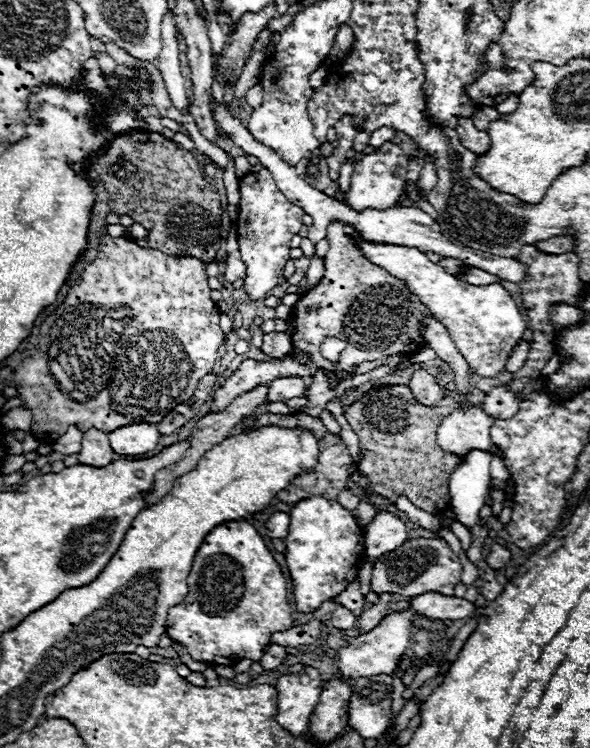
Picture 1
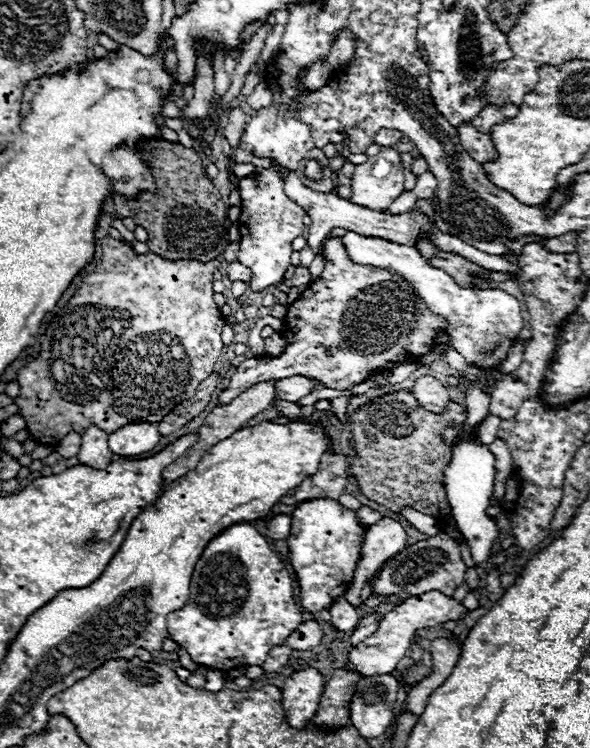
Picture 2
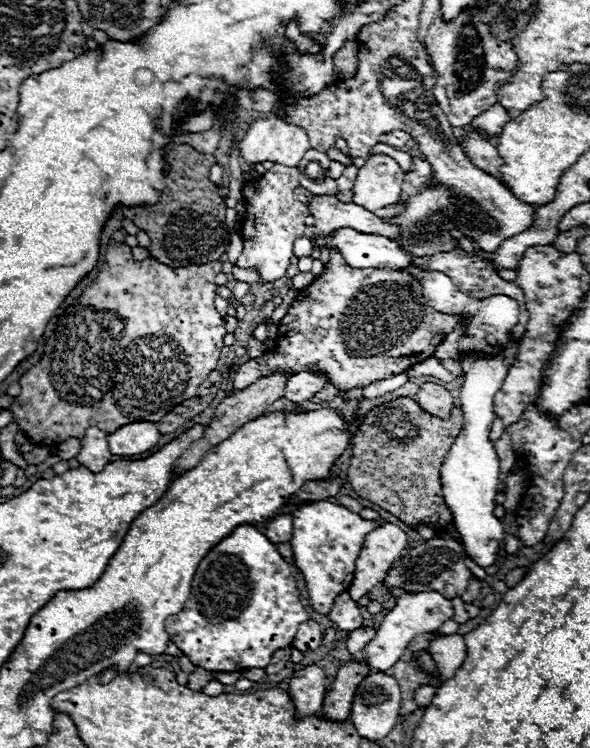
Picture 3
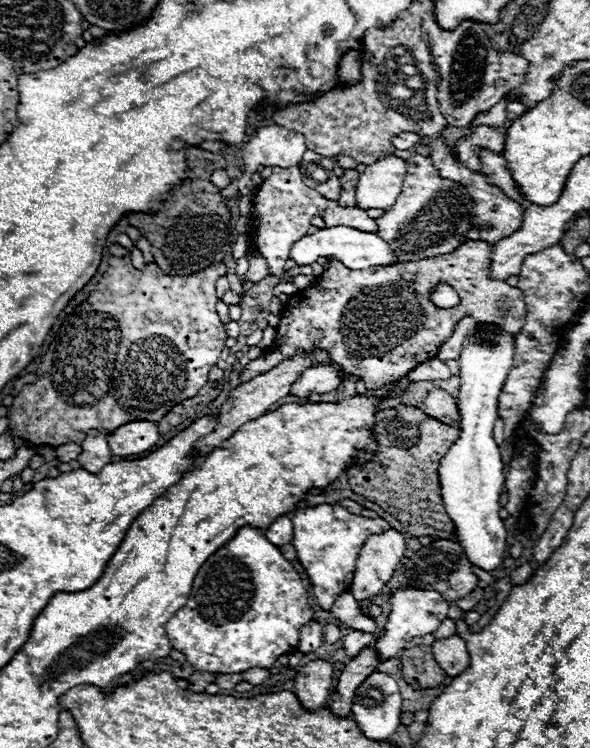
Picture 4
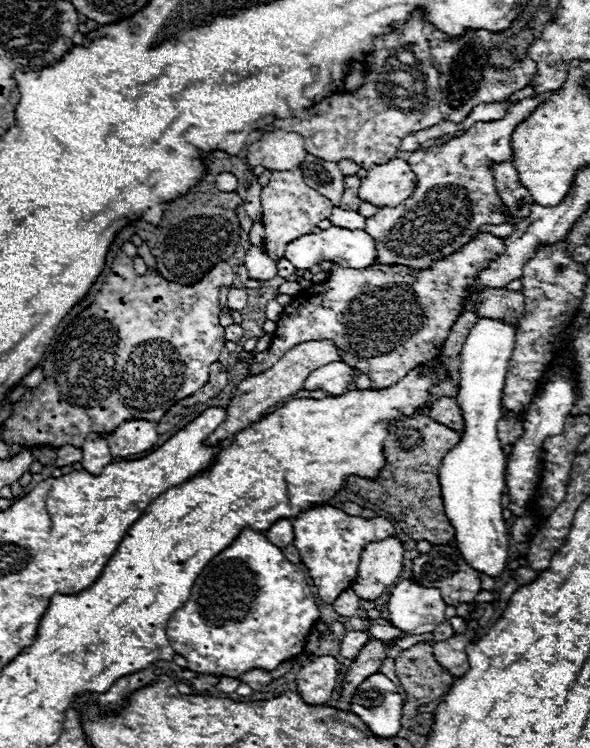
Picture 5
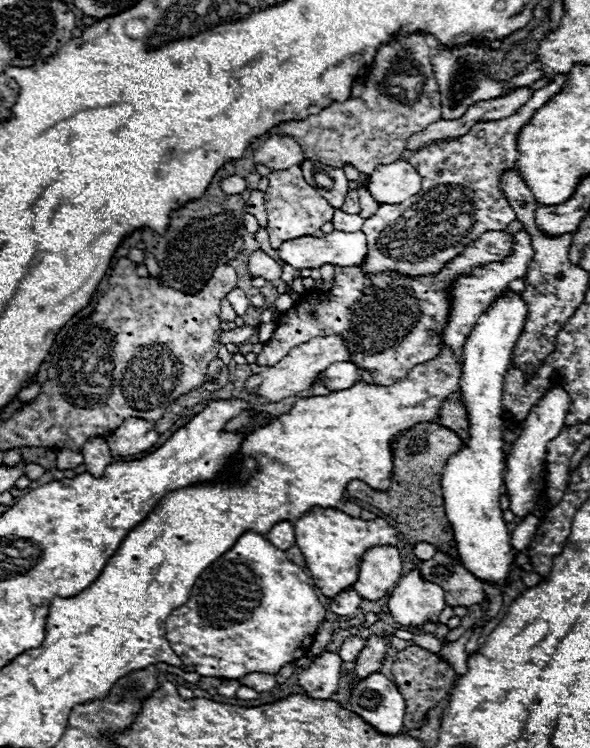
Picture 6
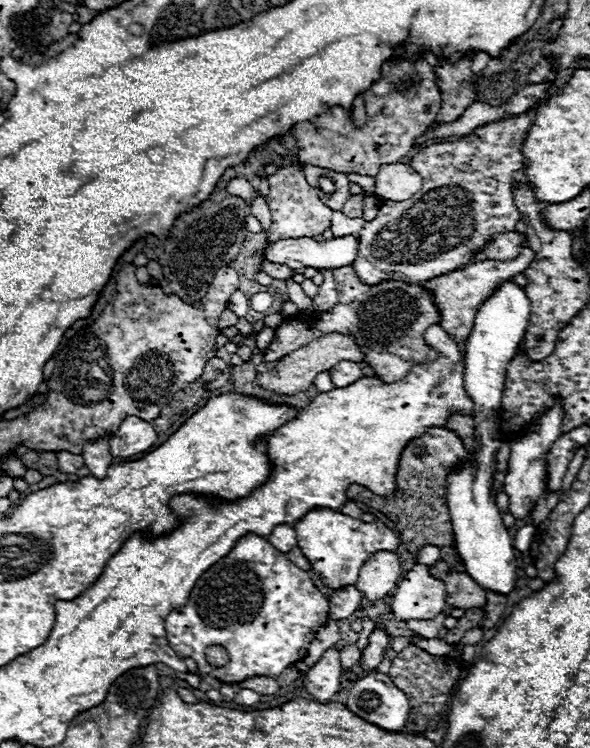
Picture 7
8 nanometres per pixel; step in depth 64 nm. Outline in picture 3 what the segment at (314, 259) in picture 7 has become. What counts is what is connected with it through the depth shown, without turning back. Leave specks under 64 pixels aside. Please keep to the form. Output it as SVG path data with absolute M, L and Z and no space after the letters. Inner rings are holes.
M338 228L334 230L332 234L324 234L324 236L318 236L314 242L306 236L302 236L300 240L296 240L294 244L294 256L296 258L302 258L302 256L312 256L312 250L314 248L336 248L348 266L352 268L392 268L392 270L398 270L398 268L406 268L410 266L412 258L408 254L404 254L398 244L394 244L392 240L388 240L386 236L378 236L378 234L364 234L364 232L356 232L352 228Z

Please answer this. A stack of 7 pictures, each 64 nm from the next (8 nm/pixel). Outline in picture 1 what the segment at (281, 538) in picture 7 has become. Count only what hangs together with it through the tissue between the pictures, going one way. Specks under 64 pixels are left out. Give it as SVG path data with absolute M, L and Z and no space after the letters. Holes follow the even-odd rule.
M274 512L266 522L266 536L268 538L284 538L290 528L290 514Z

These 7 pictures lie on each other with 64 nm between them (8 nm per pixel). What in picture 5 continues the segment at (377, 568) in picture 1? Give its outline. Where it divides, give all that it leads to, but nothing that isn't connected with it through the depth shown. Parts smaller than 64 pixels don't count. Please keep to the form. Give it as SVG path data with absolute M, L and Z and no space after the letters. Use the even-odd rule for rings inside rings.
M432 546L432 550L428 554L420 554L414 560L414 566L412 566L412 578L422 586L442 590L442 598L450 606L456 606L456 604L462 604L462 602L470 604L470 602L474 602L476 594L482 590L478 572L474 572L466 564L466 560L460 556L460 552L452 546Z

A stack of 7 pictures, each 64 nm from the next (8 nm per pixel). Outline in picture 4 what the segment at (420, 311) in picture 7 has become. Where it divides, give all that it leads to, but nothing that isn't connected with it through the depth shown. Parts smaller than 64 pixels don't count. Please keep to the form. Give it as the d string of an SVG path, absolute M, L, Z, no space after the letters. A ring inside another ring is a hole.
M468 240L446 256L368 270L350 270L338 260L330 260L328 270L310 288L298 290L284 306L274 344L244 366L240 382L268 372L300 348L326 348L332 354L330 362L340 364L348 376L362 378L368 390L378 390L390 382L398 382L418 364L436 358L436 352L464 316L474 316L478 322L494 322L512 336L518 334L526 316L524 294L506 282L490 280L492 248L494 244L484 240ZM440 282L452 284L460 296L456 308L436 308L430 300L432 288ZM418 304L424 312L418 312ZM480 304L492 308L480 308Z

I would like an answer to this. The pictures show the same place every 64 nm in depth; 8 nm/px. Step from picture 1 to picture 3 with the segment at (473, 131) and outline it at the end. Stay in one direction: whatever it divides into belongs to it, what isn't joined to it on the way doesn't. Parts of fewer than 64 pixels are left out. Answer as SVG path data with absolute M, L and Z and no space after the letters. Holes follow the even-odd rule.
M474 130L474 132L470 132L470 134L464 136L462 146L466 148L466 154L472 158L472 162L474 162L480 170L484 170L484 172L488 172L490 176L496 176L496 178L500 180L500 166L502 166L504 162L502 162L502 158L500 158L498 150L496 150L490 142L486 142L486 140Z

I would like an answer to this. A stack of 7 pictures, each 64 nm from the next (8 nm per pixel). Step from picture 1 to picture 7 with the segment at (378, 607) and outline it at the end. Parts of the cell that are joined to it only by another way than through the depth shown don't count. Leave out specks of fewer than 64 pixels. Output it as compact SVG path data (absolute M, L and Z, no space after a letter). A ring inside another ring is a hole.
M348 646L340 652L340 660L342 660L342 668L352 668L356 662L360 662L362 652L356 646Z

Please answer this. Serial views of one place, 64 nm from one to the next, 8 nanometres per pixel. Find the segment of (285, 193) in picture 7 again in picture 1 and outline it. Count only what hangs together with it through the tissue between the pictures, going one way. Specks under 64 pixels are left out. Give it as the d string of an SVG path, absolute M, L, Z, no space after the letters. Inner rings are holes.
M262 168L258 172L250 172L240 178L240 206L238 206L238 242L240 242L240 256L246 264L246 278L244 290L250 298L266 298L268 290L278 286L282 278L282 270L290 260L290 238L300 234L304 224L302 216L304 210L292 204L276 186L272 174Z

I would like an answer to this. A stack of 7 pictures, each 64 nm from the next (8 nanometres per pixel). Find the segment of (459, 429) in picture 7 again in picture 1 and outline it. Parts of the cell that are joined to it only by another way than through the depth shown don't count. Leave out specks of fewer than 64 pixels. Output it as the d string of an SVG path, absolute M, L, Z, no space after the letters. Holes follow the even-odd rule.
M418 370L412 374L410 378L410 390L416 396L416 400L420 400L420 404L438 404L438 400L442 400L446 396L444 388L440 388L440 384L436 382L436 378L432 374L428 374L426 370Z

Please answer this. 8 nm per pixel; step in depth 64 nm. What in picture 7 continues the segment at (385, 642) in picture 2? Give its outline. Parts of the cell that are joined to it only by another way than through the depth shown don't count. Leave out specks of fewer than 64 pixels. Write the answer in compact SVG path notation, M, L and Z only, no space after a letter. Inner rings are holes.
M416 564L400 580L392 596L392 612L398 620L432 620L446 610L444 596L444 584L430 574L428 566Z

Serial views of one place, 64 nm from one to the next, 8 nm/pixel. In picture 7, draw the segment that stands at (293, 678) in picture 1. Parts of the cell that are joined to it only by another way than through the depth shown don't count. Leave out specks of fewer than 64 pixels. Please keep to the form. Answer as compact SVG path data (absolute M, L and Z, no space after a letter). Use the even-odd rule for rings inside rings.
M334 646L328 648L322 658L308 670L308 674L304 676L304 686L306 690L318 700L318 702L328 702L340 686L340 674L342 674L342 666L340 666L340 650L336 650Z

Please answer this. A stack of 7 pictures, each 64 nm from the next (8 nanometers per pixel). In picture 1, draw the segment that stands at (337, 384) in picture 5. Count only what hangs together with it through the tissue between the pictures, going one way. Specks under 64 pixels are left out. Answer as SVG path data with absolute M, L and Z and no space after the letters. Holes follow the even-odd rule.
M290 376L290 378L276 378L270 384L270 392L268 392L268 400L290 400L290 398L298 398L304 396L306 392L306 382L302 378Z

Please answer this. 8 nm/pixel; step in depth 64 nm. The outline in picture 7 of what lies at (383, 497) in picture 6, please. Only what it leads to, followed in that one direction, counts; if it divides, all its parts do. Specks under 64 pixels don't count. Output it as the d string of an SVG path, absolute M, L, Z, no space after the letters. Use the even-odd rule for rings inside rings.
M430 428L420 438L412 440L402 456L400 466L396 474L396 490L392 496L382 498L372 494L368 488L352 484L346 492L346 496L354 502L362 502L370 508L380 510L386 518L390 518L396 524L396 530L400 532L400 540L406 546L406 550L412 554L412 558L418 558L418 550L426 544L438 546L442 550L442 560L446 564L452 564L458 572L466 572L464 564L458 558L458 552L454 548L454 530L446 506L446 480L450 472L462 464L468 462L468 452L462 444L462 440L456 436L456 432L446 428Z

